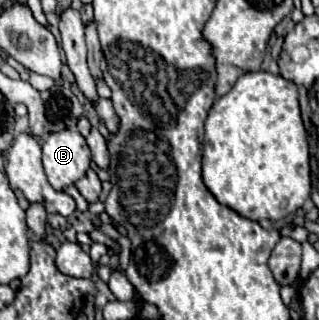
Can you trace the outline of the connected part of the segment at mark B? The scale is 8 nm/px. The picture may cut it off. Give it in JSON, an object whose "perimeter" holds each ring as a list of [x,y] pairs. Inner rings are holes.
{"perimeter":[[[79,131],[51,133],[43,143],[43,167],[53,189],[61,191],[85,177],[91,165],[91,151]]]}

